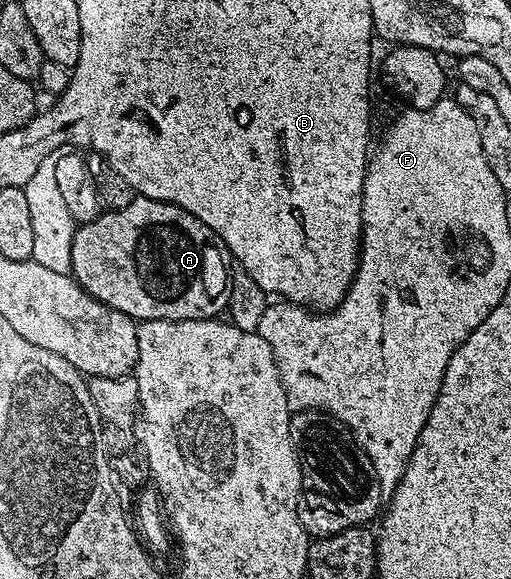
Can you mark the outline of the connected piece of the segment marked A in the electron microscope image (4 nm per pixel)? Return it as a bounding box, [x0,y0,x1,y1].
[70,195,233,322]

